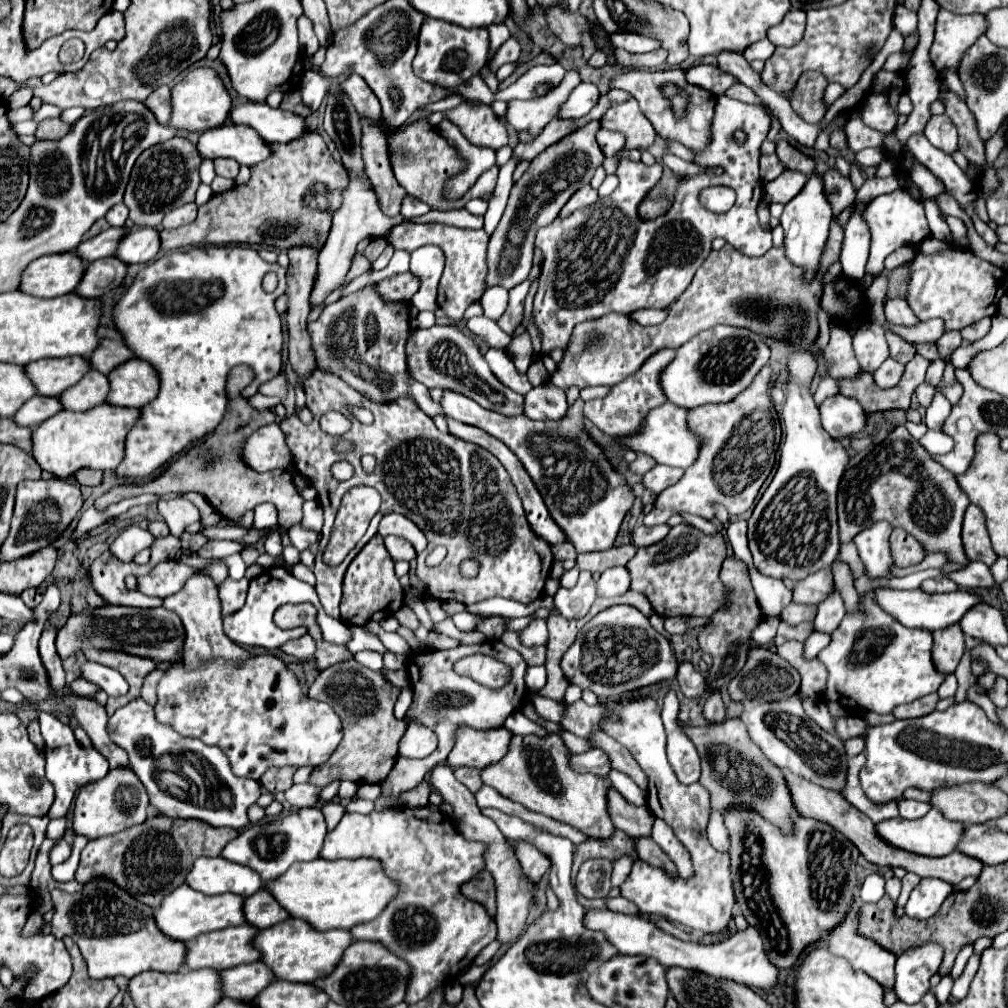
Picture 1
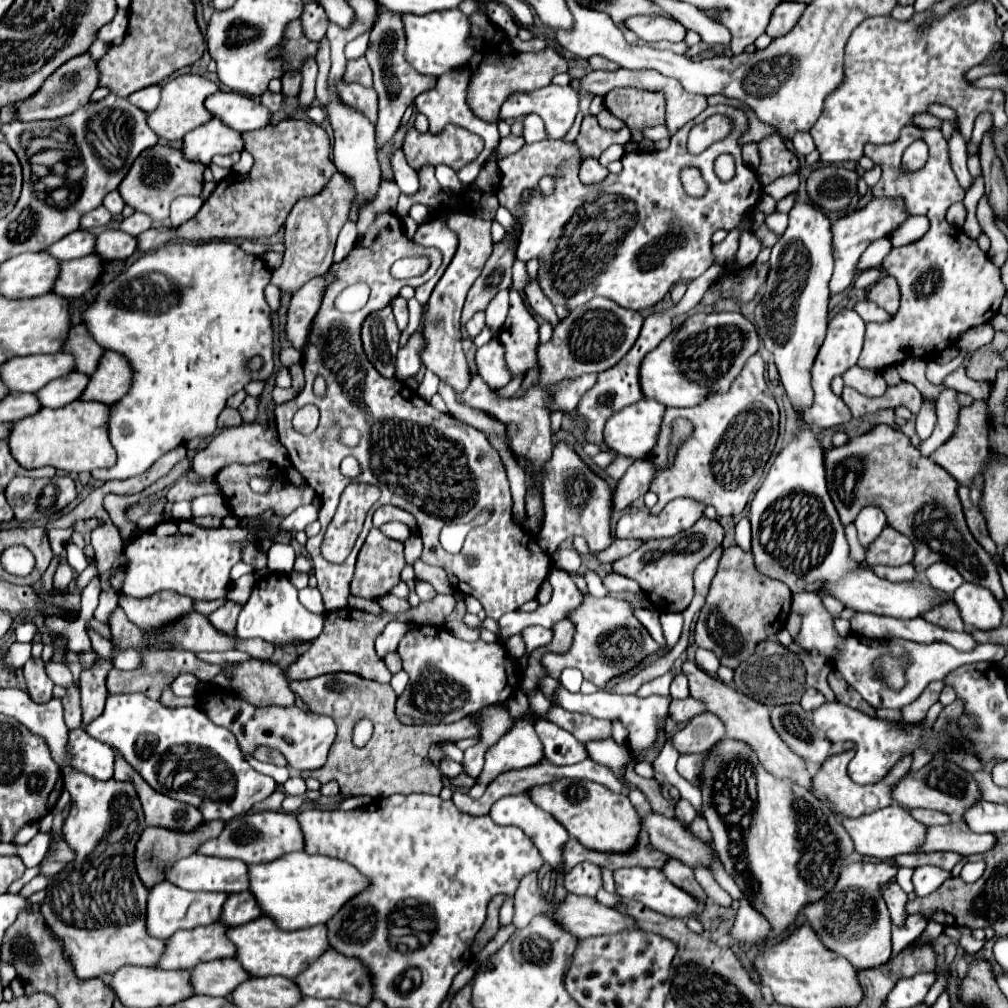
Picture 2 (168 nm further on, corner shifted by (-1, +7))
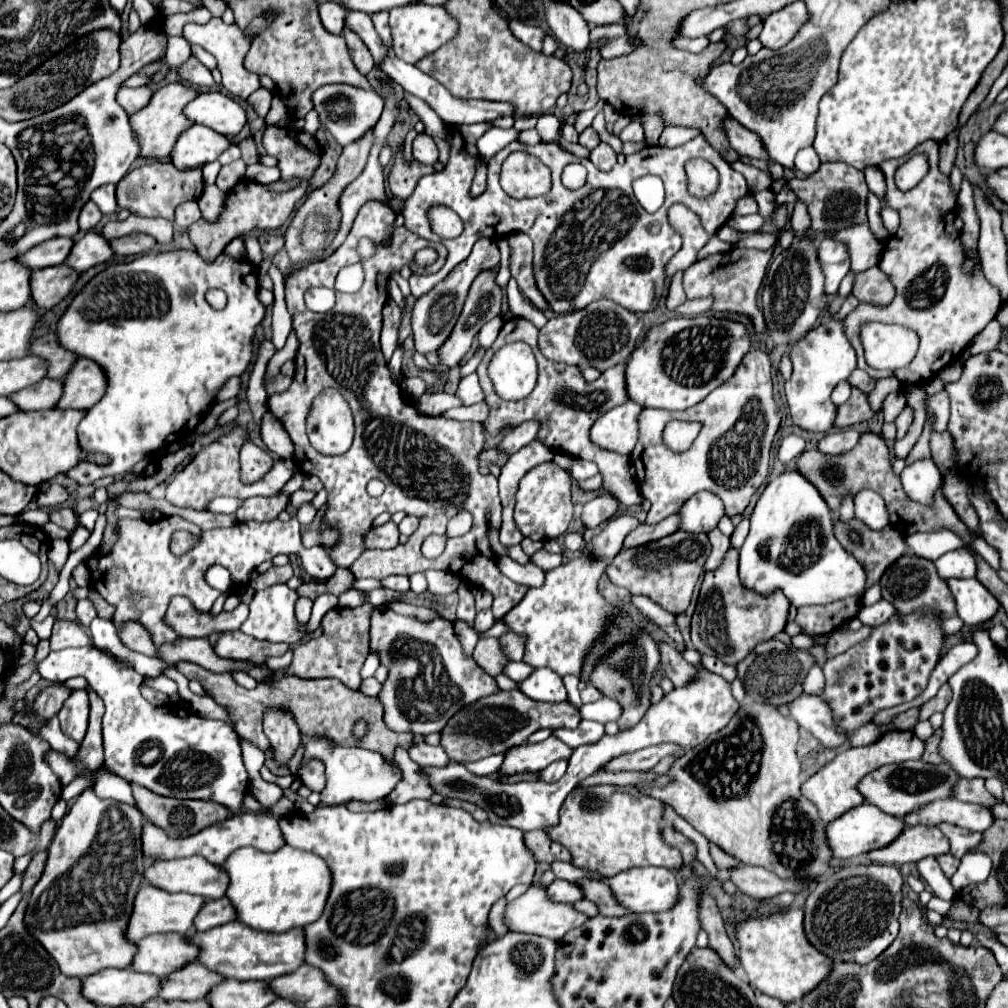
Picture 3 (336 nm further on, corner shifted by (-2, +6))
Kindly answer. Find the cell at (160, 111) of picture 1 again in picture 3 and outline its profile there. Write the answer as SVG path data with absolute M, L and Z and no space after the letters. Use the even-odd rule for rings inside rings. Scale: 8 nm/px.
M139 86L139 88L121 88L117 92L117 102L125 108L127 114L135 114L141 108L145 108L149 104L153 96L153 88L151 86Z

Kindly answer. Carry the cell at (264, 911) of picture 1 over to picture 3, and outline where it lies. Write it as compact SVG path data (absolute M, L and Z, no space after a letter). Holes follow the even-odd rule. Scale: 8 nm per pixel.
M221 898L221 900L207 900L205 902L205 908L201 908L201 912L197 914L197 920L195 920L195 928L197 932L207 932L211 928L217 928L225 922L233 922L237 920L237 912L235 908L231 906L231 900Z

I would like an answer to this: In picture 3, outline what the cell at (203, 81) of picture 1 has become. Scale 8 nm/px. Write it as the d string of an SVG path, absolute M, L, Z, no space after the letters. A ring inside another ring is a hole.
M183 82L165 84L165 86L161 86L161 88L153 94L151 102L149 102L145 108L141 108L137 114L133 114L133 116L129 118L131 124L133 124L133 130L137 132L137 136L139 136L139 140L141 140L141 158L165 158L165 156L171 154L171 150L173 150L177 138L179 138L187 128L193 126L193 122L191 122L187 116L183 116L183 108L185 108L197 94L199 94L199 92L197 92L195 88L191 88L191 86L183 84Z

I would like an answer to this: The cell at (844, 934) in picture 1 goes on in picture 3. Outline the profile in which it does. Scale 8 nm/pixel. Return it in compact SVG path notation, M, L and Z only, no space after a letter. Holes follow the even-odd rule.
M859 864L859 866L843 866L825 880L819 880L815 890L807 896L805 902L805 934L809 942L823 952L825 956L841 962L857 962L869 964L877 956L881 956L897 936L899 912L901 912L901 886L903 876L895 866L885 864Z

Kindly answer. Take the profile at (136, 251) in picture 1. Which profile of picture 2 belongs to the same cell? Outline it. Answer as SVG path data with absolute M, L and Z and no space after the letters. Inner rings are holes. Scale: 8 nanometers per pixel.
M108 229L102 231L96 237L94 253L102 261L114 261L114 259L126 259L136 251L136 239L120 229Z

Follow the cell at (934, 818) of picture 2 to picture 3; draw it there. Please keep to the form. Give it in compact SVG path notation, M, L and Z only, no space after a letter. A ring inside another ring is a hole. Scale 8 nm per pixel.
M937 824L937 828L951 840L951 854L957 858L961 858L965 852L969 852L981 842L981 834L963 830L955 824Z

